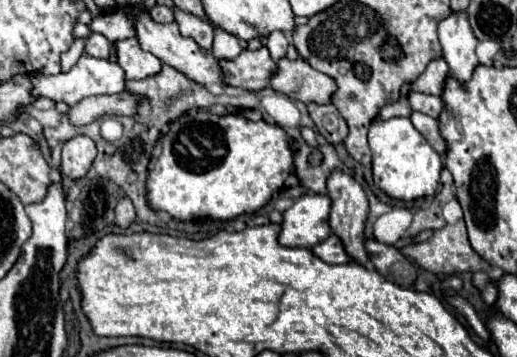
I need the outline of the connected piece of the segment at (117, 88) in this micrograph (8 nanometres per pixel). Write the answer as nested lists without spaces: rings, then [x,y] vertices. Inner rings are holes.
[[[82,54],[78,64],[74,64],[74,68],[68,74],[58,74],[58,76],[34,74],[30,78],[32,78],[32,84],[34,84],[32,94],[46,96],[46,98],[52,98],[56,102],[66,102],[68,106],[76,106],[82,98],[88,98],[88,96],[118,94],[118,92],[126,90],[126,76],[124,76],[124,70],[118,64],[114,64],[110,60],[90,58],[88,54]]]

